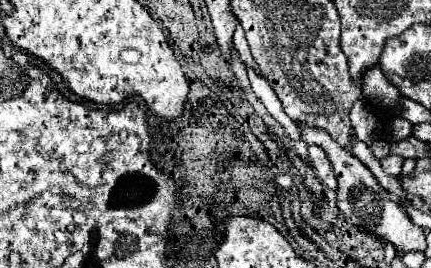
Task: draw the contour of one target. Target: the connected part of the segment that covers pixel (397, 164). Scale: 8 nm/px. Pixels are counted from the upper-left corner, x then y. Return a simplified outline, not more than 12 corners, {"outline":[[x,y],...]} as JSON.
{"outline":[[388,154],[380,166],[390,176],[400,176],[404,158]]}

